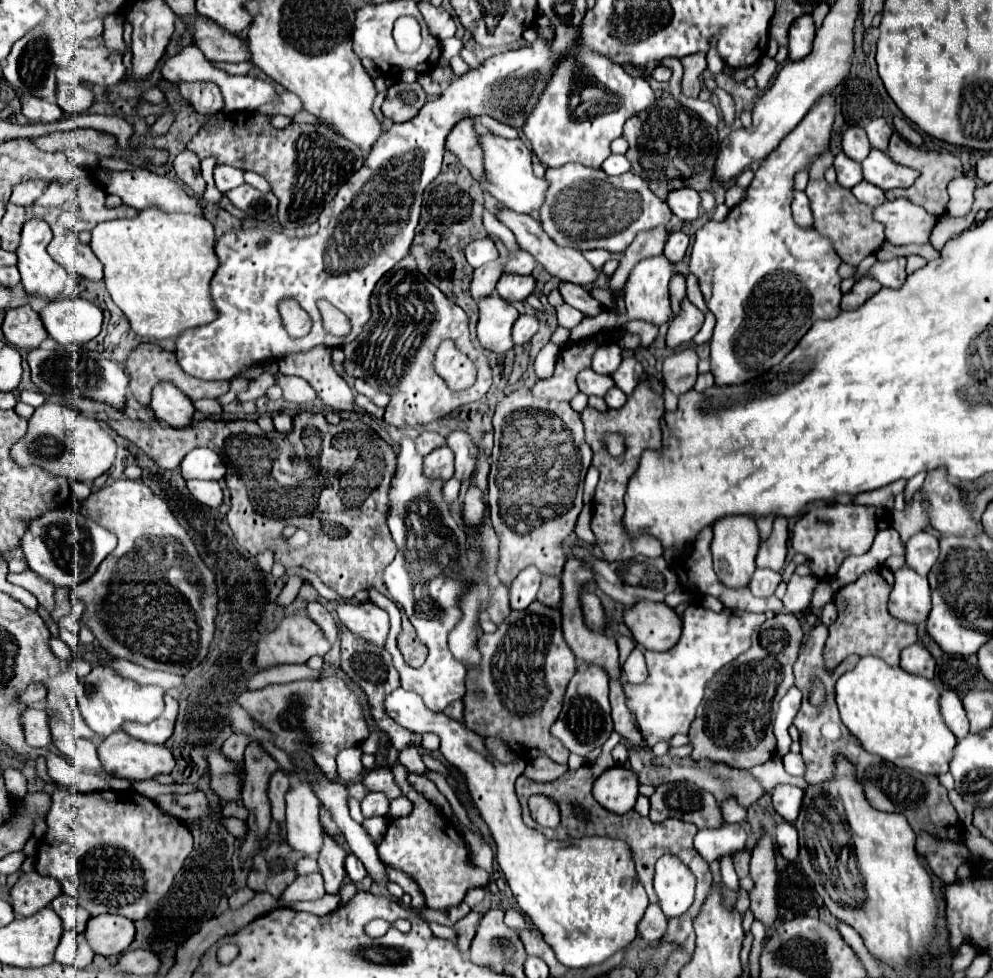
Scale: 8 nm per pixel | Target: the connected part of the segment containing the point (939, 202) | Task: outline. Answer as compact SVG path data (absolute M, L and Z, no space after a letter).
M892 134L890 138L890 146L888 146L888 156L906 168L918 170L920 176L916 178L914 186L910 188L898 188L898 190L890 190L886 192L886 200L896 200L896 198L906 198L912 204L920 204L922 208L926 208L928 214L932 214L934 218L940 218L946 214L946 204L948 204L948 192L946 186L952 178L956 178L958 174L962 174L962 164L960 158L948 152L932 152L932 150L920 150L918 146L912 146L908 142L904 142L898 134Z

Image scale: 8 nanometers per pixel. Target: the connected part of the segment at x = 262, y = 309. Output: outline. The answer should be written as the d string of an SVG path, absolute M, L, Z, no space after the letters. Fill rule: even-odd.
M538 36L534 44L528 44L522 50L504 52L498 56L488 58L480 68L468 70L464 76L450 82L450 86L432 102L426 102L416 118L410 122L394 124L390 130L386 130L378 142L374 144L370 156L366 158L362 170L358 170L342 190L338 190L332 212L328 222L322 226L320 218L320 230L314 236L306 238L288 238L282 232L264 230L264 228L240 228L238 232L226 232L216 240L216 256L220 260L220 266L210 282L210 296L214 302L214 308L218 312L216 320L192 330L184 330L174 338L176 344L176 358L182 370L190 376L202 378L202 380L232 380L240 376L244 370L252 366L262 366L270 362L282 360L286 354L294 352L306 352L314 346L344 346L360 336L364 326L370 320L370 296L376 286L376 282L396 264L400 262L414 240L414 230L420 220L422 200L426 186L440 174L442 156L444 156L444 144L450 134L450 130L464 118L476 116L476 114L488 114L496 120L502 120L514 128L520 128L530 114L534 102L538 102L542 94L542 86L546 86L546 78L550 78L550 70L554 68L554 62L558 60L556 54L550 54L550 42ZM282 300L296 300L306 314L312 318L312 330L304 338L290 338L286 334L286 328L282 324L282 316L278 312L278 304ZM328 300L334 308L342 310L350 324L352 332L344 338L336 338L328 334L322 326L322 316L318 312L316 302Z

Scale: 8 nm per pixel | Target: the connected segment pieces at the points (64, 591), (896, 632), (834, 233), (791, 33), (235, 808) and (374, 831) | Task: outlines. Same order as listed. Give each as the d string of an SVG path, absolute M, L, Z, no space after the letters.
M56 588L54 599L56 600L56 608L51 613L51 617L55 622L66 615L70 609L71 605L69 602L69 592L70 590L67 588Z
M880 564L868 572L864 572L856 582L840 588L834 596L834 604L838 608L838 620L828 628L830 636L826 642L824 658L826 666L834 668L838 666L846 656L858 654L858 656L878 656L890 666L898 666L900 652L914 644L916 638L916 626L900 622L888 612L888 594L892 590L894 576L892 572Z
M826 150L810 164L810 168L808 168L810 180L806 186L806 196L810 198L810 206L814 212L814 228L832 240L834 250L842 258L842 262L858 266L866 256L874 254L874 250L878 250L882 246L884 230L882 230L882 226L878 226L878 222L874 222L870 218L870 214L872 214L870 206L858 202L850 190L846 190L838 184L830 186L826 182L824 172L832 166L832 162L834 162L834 154L832 154L832 150Z
M810 14L800 16L798 20L792 22L790 30L788 30L788 50L790 50L790 60L800 60L810 52L812 40L814 40L814 20Z
M226 804L224 808L222 808L222 814L224 816L236 816L236 818L240 818L240 820L246 820L248 818L248 810L240 804Z
M374 816L374 818L366 818L362 822L362 826L368 830L370 838L374 838L374 842L382 842L384 834L386 834L386 826L388 826L388 818L382 818L382 816Z

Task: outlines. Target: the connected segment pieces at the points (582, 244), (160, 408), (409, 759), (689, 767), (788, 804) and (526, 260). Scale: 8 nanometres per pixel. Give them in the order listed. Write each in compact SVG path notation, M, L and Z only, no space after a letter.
M564 164L558 168L546 168L544 178L550 182L550 190L546 194L546 206L540 210L542 228L558 246L624 252L638 232L654 230L668 224L672 218L668 204L662 202L648 184L632 172L608 176L604 170Z
M160 382L152 388L150 408L154 410L158 420L174 428L188 426L194 414L192 400L186 398L186 394L182 394L182 390L178 390L172 382Z
M408 748L408 750L404 750L404 752L400 752L398 760L400 760L400 762L402 762L402 764L412 772L412 774L424 776L424 774L428 772L428 768L424 766L422 756L420 756L420 752L418 752L418 750L414 750L414 752L410 752L410 748Z
M640 750L640 760L636 762L638 766L642 764L642 770L638 774L642 776L642 780L648 780L650 786L660 786L660 784L668 784L668 782L692 782L692 784L708 790L718 802L724 802L732 796L732 798L736 798L736 802L740 806L746 806L746 808L756 804L766 794L766 790L760 786L760 782L748 770L742 770L742 768L736 768L736 766L730 766L724 762L714 762L708 758L694 760L692 756L678 758L672 754L654 756L652 750L648 750L648 754Z
M776 786L772 792L772 802L776 812L790 824L796 822L800 808L802 808L802 798L804 798L804 790L796 788L796 786Z
M524 250L510 254L510 262L506 264L506 272L522 274L522 276L532 274L534 268L536 268L536 260L528 252L524 252Z

